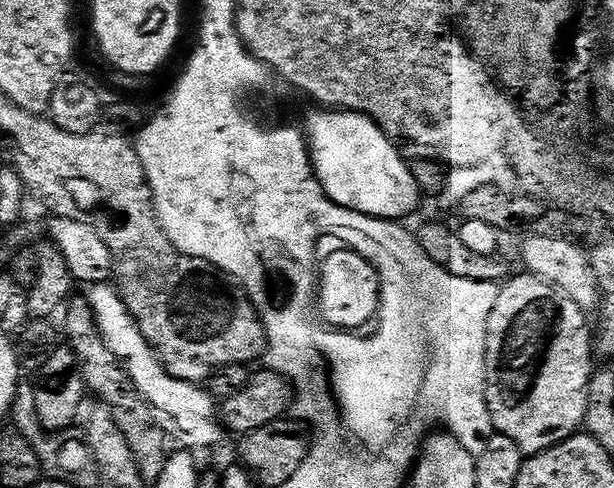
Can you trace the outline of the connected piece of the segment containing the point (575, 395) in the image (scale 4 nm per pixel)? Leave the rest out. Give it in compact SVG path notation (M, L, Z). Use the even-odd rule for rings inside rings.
M521 273L521 275L514 276L512 280L510 279L500 287L498 301L494 301L494 309L490 313L488 332L486 333L486 377L484 378L486 393L484 396L486 397L488 412L492 418L493 428L499 434L510 437L510 441L514 441L514 445L518 445L518 449L522 449L525 456L531 457L546 449L556 447L581 430L588 413L588 389L594 374L594 366L592 367L594 335L590 327L588 331L588 323L584 320L587 319L584 310L578 305L574 305L574 301L570 301L570 297L566 297L562 292L556 290L551 283L547 283L545 279L539 279L536 275L527 273Z

